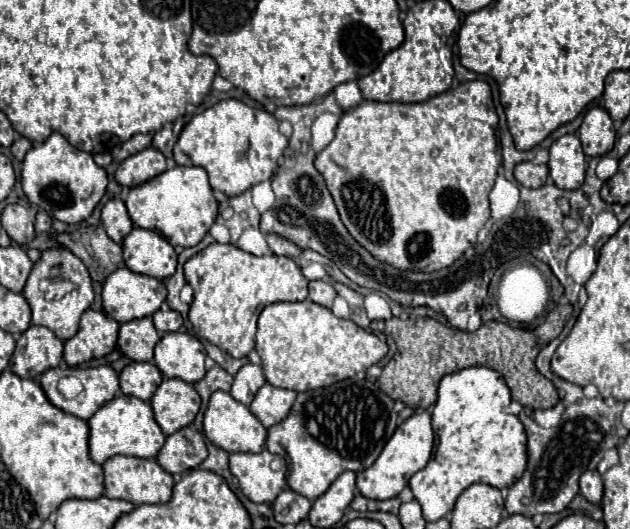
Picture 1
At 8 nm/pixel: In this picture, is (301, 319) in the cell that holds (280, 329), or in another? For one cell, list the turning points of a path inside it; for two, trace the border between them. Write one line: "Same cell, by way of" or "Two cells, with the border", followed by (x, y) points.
Same cell, by way of (291, 329)

